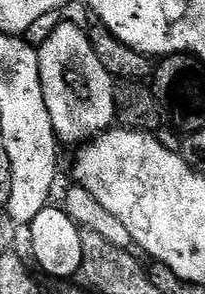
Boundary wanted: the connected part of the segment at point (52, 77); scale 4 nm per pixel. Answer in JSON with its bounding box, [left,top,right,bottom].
[39,19,117,147]

